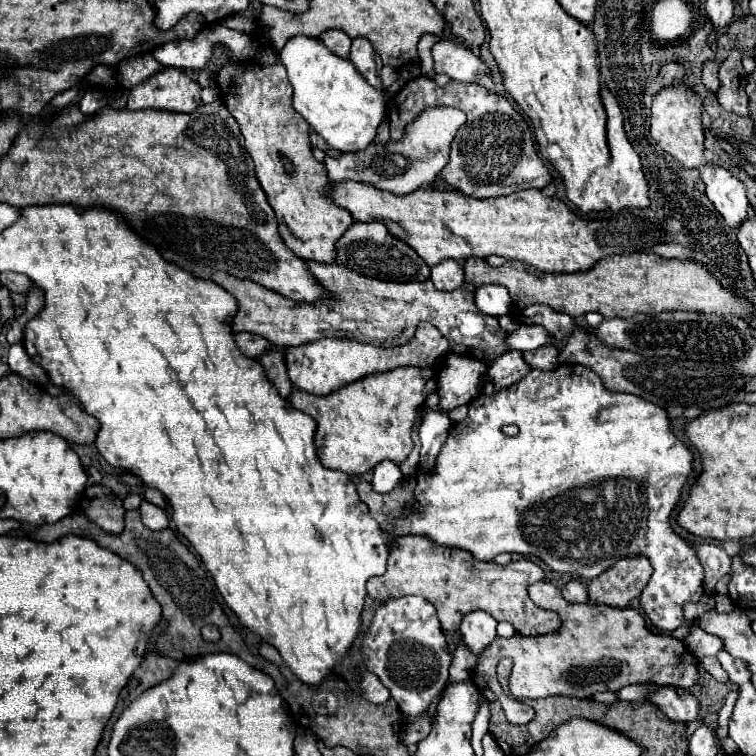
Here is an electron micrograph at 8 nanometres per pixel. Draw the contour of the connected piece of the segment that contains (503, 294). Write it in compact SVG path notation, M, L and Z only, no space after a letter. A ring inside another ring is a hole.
M481 285L475 291L475 305L483 315L501 317L513 311L509 291L503 285Z

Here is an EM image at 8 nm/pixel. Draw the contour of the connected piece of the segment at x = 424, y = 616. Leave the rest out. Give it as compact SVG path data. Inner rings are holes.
M411 595L381 603L375 609L371 625L365 629L361 653L367 671L379 677L407 717L423 715L447 685L451 653L437 619L437 611L433 603L423 597Z

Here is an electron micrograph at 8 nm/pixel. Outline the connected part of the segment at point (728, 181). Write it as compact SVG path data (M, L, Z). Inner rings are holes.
M707 163L699 169L707 187L707 197L713 201L715 209L723 215L729 227L739 227L749 215L749 201L745 197L743 181L733 175L733 171L717 163Z

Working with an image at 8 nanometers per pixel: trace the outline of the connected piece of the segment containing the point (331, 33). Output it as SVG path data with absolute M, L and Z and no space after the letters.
M329 29L329 31L321 33L321 35L319 35L319 41L321 41L331 53L335 53L335 55L339 55L339 57L347 57L347 53L349 53L349 37L347 37L347 33L343 33L343 31L339 31L339 29Z

